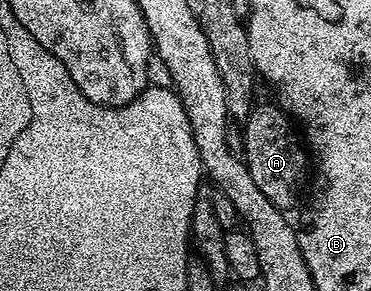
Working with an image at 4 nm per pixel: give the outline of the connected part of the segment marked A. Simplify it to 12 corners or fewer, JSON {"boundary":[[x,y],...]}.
{"boundary":[[273,103],[243,125],[243,158],[278,209],[291,211],[309,155],[287,111]]}

